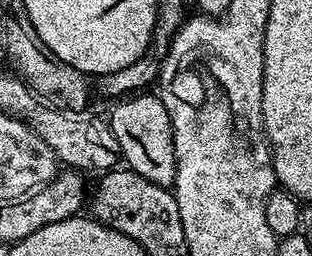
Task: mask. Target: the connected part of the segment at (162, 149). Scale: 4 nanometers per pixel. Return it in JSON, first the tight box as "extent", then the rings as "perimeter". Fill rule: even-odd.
{"extent":[107,94,177,189],"perimeter":[[[133,94],[128,98],[118,99],[113,104],[113,113],[107,116],[107,123],[115,134],[115,142],[119,142],[121,159],[127,165],[128,171],[147,178],[147,182],[155,182],[159,186],[172,189],[177,173],[177,159],[171,118],[160,95],[147,95],[149,94]]]}

